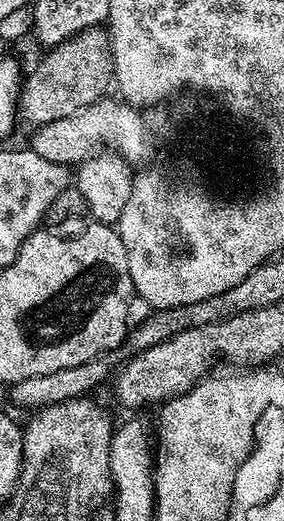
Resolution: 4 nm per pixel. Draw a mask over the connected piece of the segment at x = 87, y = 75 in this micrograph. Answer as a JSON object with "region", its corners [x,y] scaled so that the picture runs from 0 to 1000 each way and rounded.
{"region":[[[377,54],[296,56],[158,102],[102,140],[95,134],[70,167],[63,225],[81,238],[137,244],[232,228],[356,192],[377,180],[366,177],[398,169],[394,75]]]}

